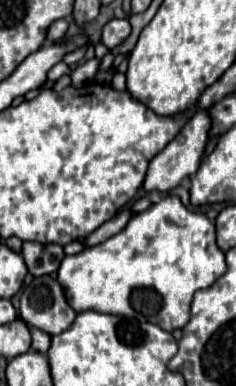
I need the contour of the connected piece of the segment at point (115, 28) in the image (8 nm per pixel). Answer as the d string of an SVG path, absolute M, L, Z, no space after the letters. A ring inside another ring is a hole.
M113 19L111 23L107 23L107 25L103 27L103 37L101 37L101 41L103 41L109 49L113 49L113 47L121 45L121 43L129 37L129 33L131 33L131 25L129 25L127 19Z

